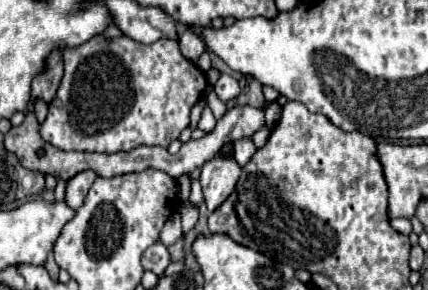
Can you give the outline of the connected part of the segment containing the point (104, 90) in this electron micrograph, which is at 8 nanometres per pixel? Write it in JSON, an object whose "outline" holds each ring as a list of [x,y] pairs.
{"outline":[[[98,35],[80,47],[64,51],[64,77],[50,103],[48,117],[40,125],[40,135],[64,151],[118,153],[140,145],[168,147],[190,125],[190,109],[202,97],[206,85],[206,73],[180,53],[176,41],[162,39],[152,45],[142,45],[126,35],[118,39]]]}

